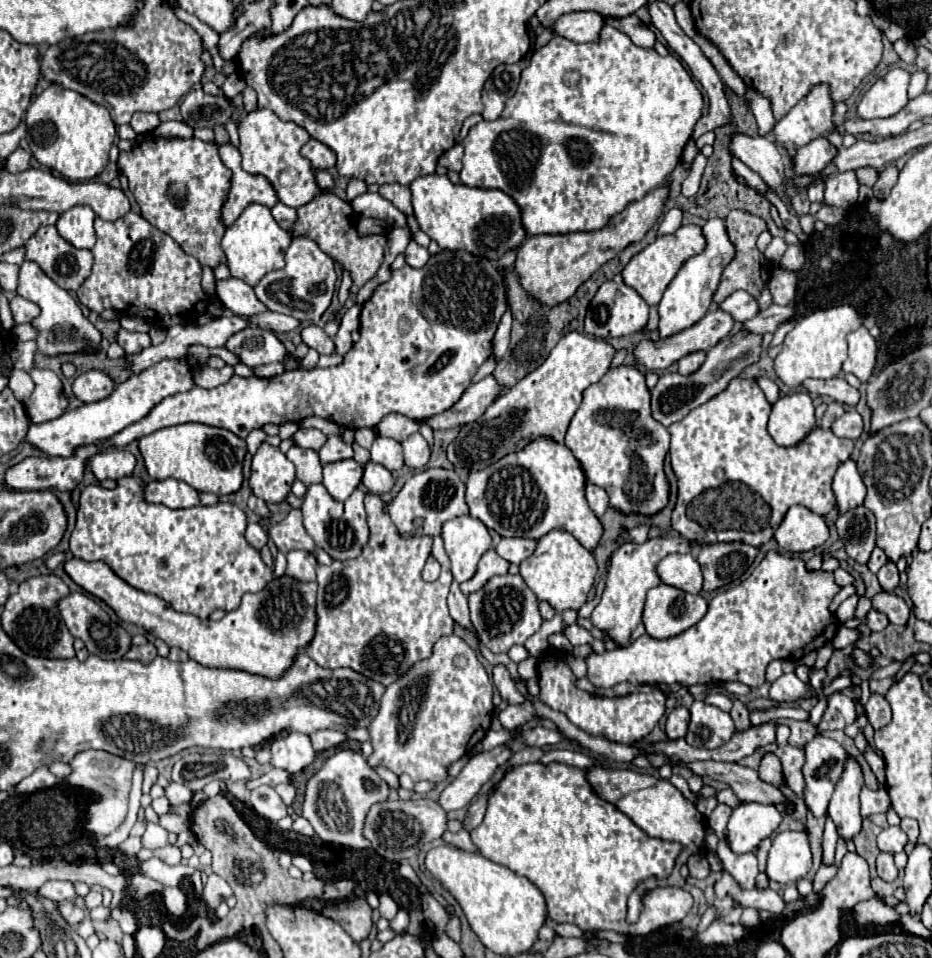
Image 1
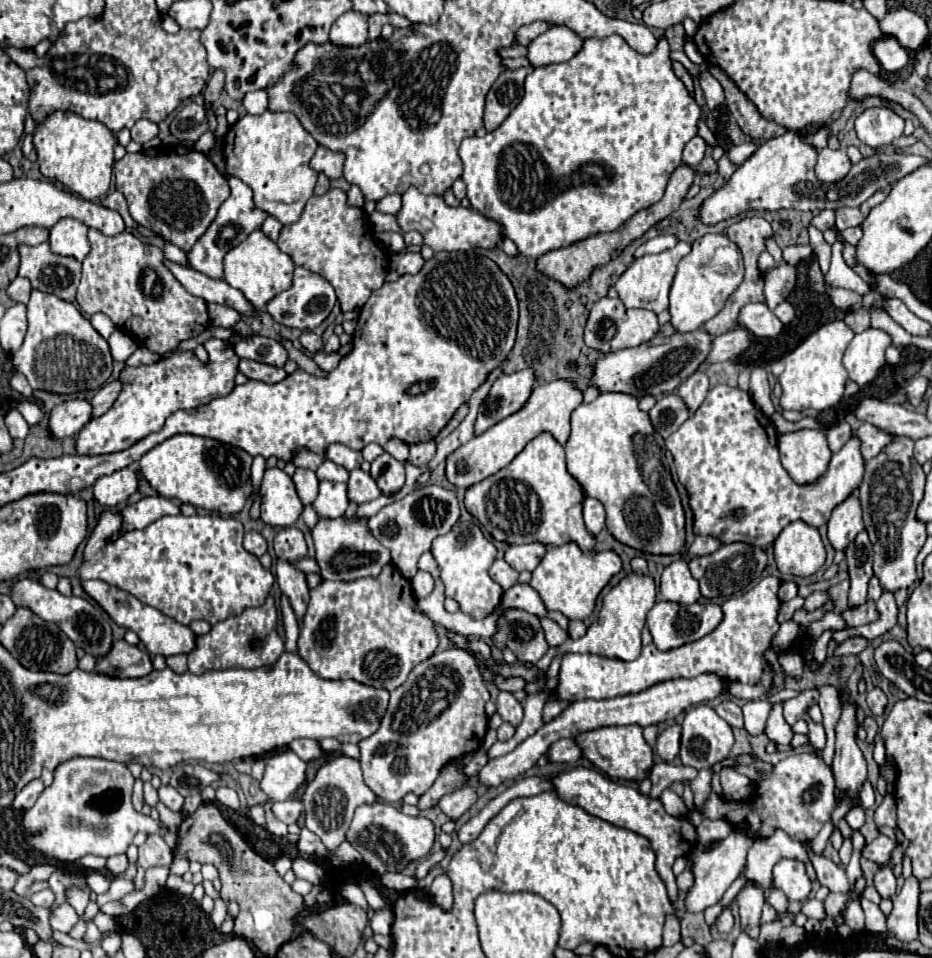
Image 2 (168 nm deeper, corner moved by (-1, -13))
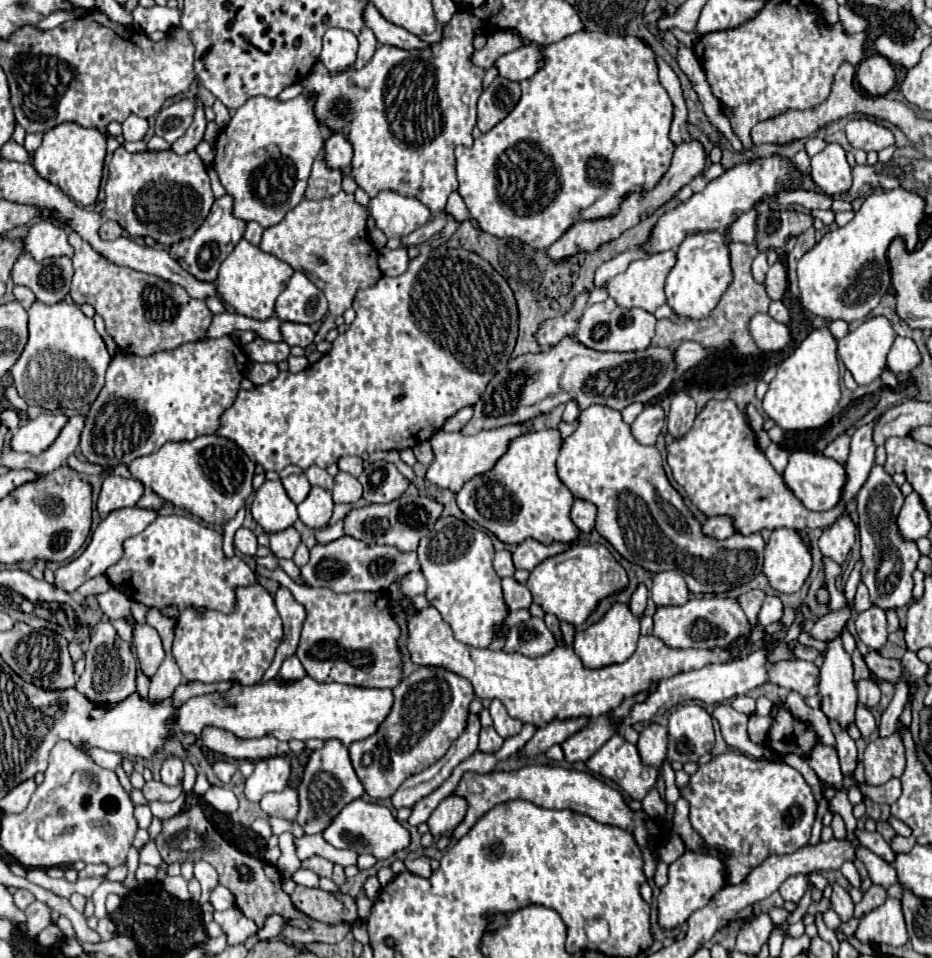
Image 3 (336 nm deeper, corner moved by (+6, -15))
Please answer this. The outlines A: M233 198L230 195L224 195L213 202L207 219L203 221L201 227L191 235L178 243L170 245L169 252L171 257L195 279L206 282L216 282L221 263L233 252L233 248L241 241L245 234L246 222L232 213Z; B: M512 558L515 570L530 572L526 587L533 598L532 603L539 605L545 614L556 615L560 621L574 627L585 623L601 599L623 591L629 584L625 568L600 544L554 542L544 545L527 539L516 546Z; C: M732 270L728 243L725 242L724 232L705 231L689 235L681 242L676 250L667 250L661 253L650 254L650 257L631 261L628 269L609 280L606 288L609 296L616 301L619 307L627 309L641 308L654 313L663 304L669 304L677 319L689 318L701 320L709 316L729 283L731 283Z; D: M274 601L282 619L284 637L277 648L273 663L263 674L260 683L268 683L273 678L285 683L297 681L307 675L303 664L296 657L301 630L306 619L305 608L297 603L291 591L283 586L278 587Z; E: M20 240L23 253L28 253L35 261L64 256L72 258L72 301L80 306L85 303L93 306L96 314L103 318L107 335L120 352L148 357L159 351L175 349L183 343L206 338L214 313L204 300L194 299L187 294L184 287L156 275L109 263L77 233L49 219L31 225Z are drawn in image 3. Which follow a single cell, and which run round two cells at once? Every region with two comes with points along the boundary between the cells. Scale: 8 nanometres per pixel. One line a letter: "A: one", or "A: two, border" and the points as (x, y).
A: one
B: two, border (574, 544), (552, 556), (548, 556), (529, 571)
C: two, border (676, 250), (675, 262), (668, 272), (663, 285), (666, 303)
D: two, border (295, 655), (289, 655), (280, 664), (276, 677)
E: two, border (68, 230), (67, 241), (73, 249), (72, 258)

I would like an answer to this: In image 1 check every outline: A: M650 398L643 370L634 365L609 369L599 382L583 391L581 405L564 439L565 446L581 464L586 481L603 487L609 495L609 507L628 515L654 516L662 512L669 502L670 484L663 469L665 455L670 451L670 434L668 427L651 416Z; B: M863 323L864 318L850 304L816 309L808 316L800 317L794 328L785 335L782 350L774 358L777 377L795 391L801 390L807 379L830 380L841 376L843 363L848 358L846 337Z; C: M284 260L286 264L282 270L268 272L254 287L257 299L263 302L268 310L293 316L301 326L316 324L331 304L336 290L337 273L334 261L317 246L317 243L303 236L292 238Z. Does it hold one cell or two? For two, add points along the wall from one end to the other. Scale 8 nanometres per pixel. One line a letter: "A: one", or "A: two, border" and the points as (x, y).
A: one
B: one
C: one

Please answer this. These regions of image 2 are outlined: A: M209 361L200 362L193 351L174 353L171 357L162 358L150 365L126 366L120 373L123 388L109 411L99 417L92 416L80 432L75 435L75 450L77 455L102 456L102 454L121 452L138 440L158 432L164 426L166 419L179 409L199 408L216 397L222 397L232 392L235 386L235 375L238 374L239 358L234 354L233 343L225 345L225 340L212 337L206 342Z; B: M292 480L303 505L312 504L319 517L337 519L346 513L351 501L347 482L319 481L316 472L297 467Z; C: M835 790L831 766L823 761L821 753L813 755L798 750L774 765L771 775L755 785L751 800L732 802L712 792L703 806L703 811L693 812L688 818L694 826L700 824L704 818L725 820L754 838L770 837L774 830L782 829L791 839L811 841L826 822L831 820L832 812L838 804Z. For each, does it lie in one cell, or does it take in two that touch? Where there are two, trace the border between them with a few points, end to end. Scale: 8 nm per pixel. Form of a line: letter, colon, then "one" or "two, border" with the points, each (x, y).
A: one
B: two, border (319, 481), (317, 495), (310, 503)
C: one

